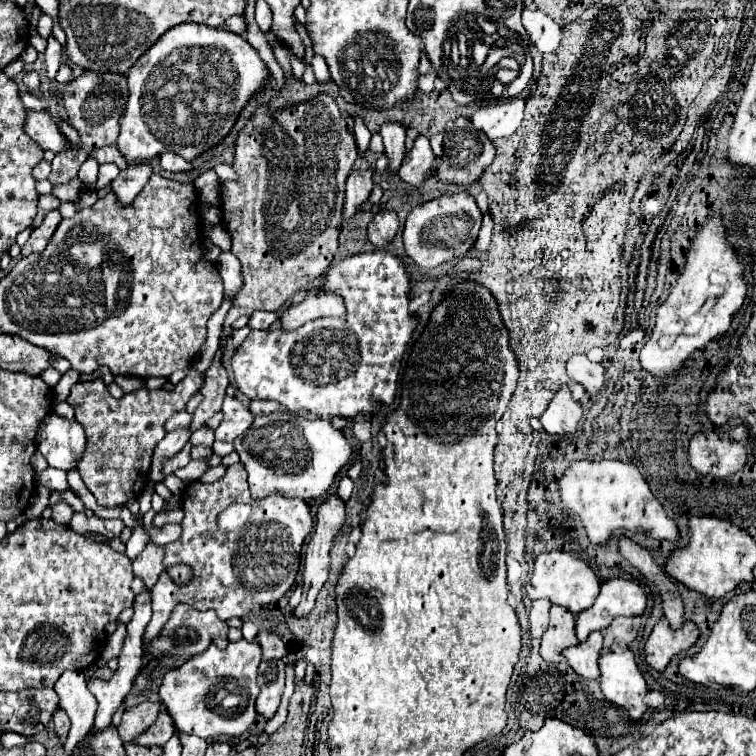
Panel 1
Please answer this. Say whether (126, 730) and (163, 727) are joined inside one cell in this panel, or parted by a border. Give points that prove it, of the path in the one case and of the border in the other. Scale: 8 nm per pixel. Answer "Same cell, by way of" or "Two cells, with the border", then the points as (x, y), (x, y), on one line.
Two cells, with the border (135, 741), (154, 725), (154, 722), (156, 722), (156, 720), (158, 719), (159, 713), (161, 712), (162, 708)

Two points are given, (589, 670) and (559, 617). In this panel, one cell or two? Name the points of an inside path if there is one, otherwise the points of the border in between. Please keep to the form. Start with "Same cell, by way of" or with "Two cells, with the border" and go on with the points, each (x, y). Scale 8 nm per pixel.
Two cells, with the border (565, 662), (565, 656), (562, 654), (562, 652), (566, 648), (577, 646), (579, 643)

